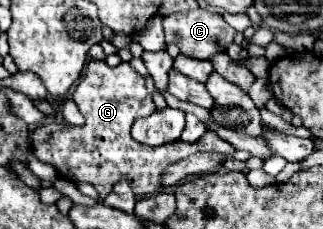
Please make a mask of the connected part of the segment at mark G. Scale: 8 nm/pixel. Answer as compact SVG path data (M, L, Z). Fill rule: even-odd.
M90 61L82 81L76 85L76 105L84 115L86 123L82 127L70 123L56 123L56 119L48 119L46 125L36 127L32 135L32 153L56 171L78 183L90 181L96 185L100 197L104 199L112 185L120 179L130 181L134 193L138 197L154 195L162 189L164 169L196 151L216 151L224 155L232 155L234 147L214 135L214 131L206 131L198 143L164 143L162 147L146 147L130 137L130 125L136 117L146 117L154 109L152 95L146 91L144 79L130 67L130 63L120 63L118 67L108 67L104 61ZM114 71L116 71L116 89L114 89Z

